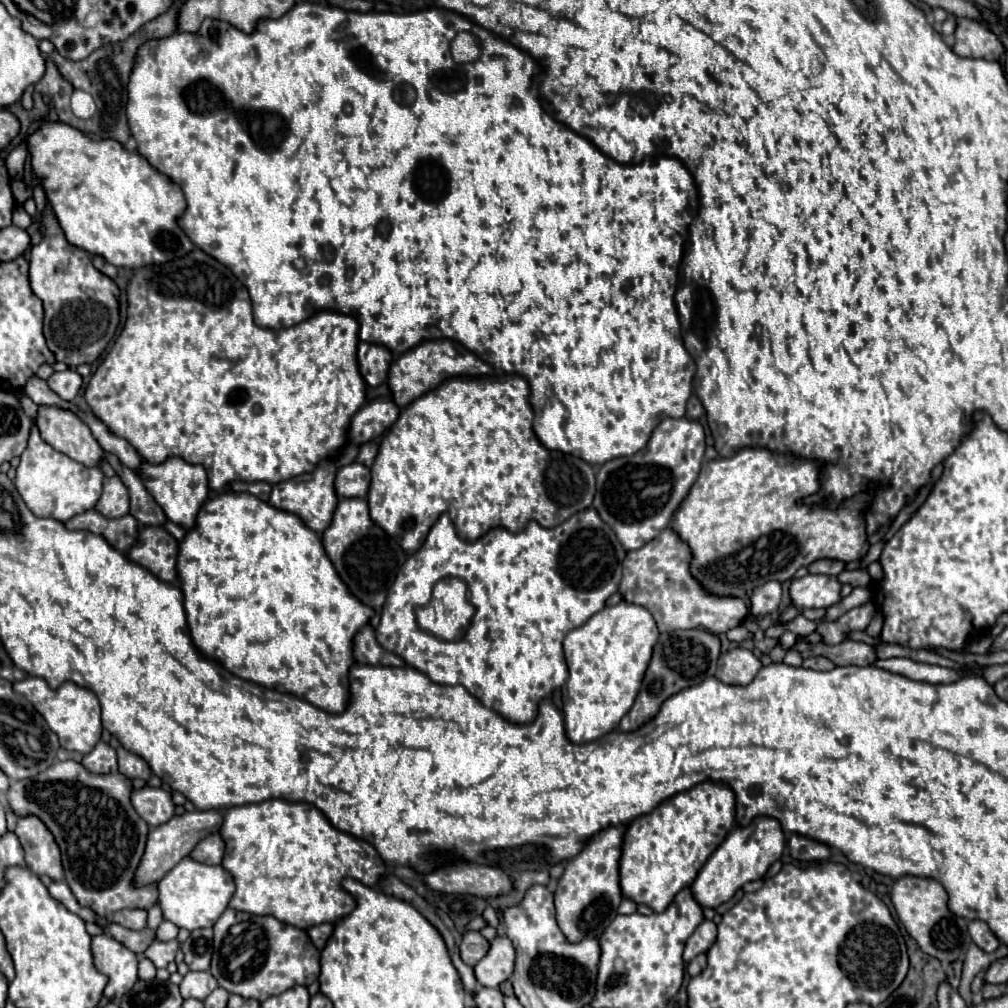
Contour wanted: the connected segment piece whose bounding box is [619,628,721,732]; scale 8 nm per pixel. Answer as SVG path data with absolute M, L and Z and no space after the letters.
M705 628L663 632L659 636L655 648L653 648L653 658L651 658L649 668L645 672L643 686L641 686L641 690L637 694L637 700L631 706L631 710L623 716L619 728L623 732L637 730L641 724L651 720L659 712L661 704L669 696L677 694L683 688L695 686L695 684L703 682L705 678L711 678L715 674L719 654L721 654L721 640L719 640L719 636L713 634L713 632L705 632Z

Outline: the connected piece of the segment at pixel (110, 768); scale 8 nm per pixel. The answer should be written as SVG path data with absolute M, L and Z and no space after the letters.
M99 742L89 754L85 754L81 764L85 764L85 768L89 768L89 772L93 772L93 774L117 772L115 750L105 742Z

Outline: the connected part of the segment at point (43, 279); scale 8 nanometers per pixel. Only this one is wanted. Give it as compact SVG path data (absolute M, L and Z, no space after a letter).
M53 220L45 226L43 240L31 246L29 284L43 302L43 334L57 362L65 362L67 366L91 364L115 338L119 326L117 284L91 264L91 256L85 250L69 244Z

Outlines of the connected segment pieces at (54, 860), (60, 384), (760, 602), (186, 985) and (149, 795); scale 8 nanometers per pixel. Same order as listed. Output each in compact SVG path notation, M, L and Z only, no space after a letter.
M21 816L15 828L15 834L25 850L25 864L37 876L51 876L51 880L63 880L63 866L61 866L61 852L53 834L37 816Z
M65 370L65 372L53 372L51 378L47 380L49 388L59 394L63 400L73 400L81 388L81 376L75 370Z
M767 582L759 588L755 588L751 596L751 614L755 618L773 616L779 610L781 602L781 584L779 582Z
M187 972L187 976L181 982L181 996L183 998L197 998L205 1000L209 992L217 988L217 980L213 980L211 972Z
M141 788L131 792L131 802L135 812L149 824L149 826L159 826L165 824L167 820L173 818L173 802L171 794L163 788Z

